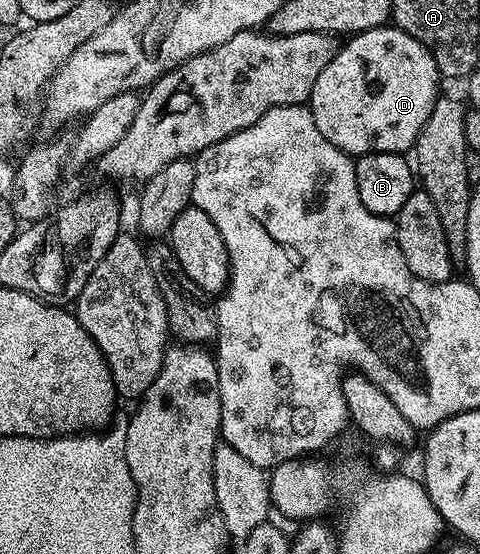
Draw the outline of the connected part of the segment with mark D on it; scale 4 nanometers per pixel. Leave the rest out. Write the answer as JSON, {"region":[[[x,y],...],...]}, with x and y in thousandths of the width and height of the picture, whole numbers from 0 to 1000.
{"region":[[[827,49],[769,52],[723,74],[667,128],[642,177],[667,244],[731,280],[844,278],[860,271],[917,173],[908,106],[858,63]]]}

